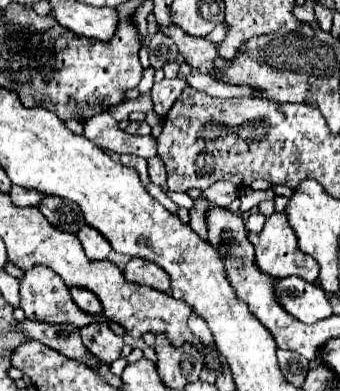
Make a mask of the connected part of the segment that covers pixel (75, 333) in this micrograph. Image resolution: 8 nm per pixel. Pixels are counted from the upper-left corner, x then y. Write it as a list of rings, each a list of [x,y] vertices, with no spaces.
[[[24,318],[22,322],[16,322],[16,330],[24,330],[24,334],[28,334],[28,338],[34,338],[50,348],[54,348],[56,352],[84,362],[90,368],[100,366],[102,362],[82,344],[80,340],[80,328],[72,326],[72,324],[64,324],[64,326],[48,326],[46,322],[28,322],[28,318]]]

